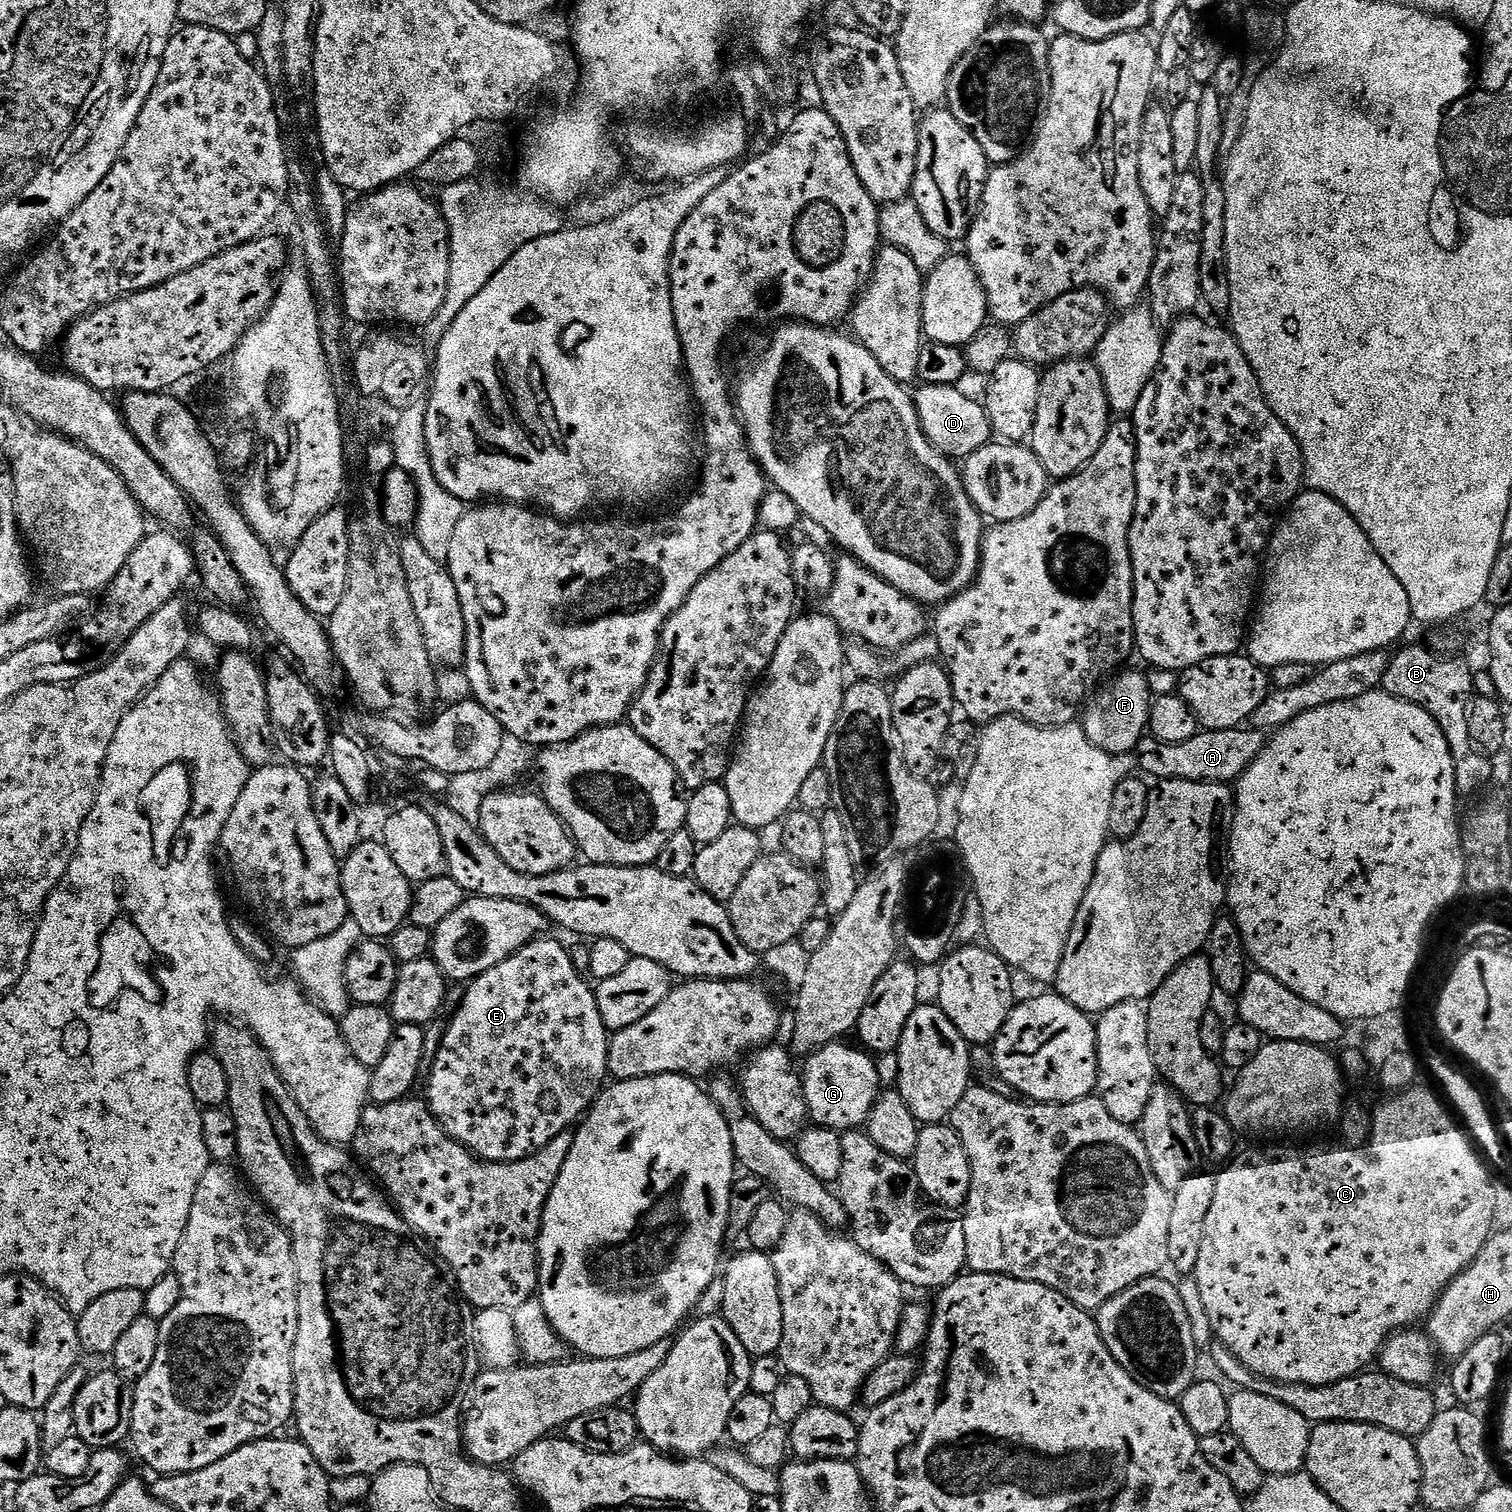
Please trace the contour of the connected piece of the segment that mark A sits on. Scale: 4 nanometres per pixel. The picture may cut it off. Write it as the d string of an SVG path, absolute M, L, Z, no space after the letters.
M1248 726L1217 732L1200 730L1194 738L1177 744L1167 744L1148 734L1138 742L1134 760L1139 771L1141 768L1145 772L1145 777L1156 776L1157 781L1193 780L1199 784L1231 785L1239 781L1240 775L1259 758L1265 743L1265 733Z

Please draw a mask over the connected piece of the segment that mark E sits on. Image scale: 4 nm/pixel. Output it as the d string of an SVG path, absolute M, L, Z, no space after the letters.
M544 939L533 940L521 952L516 952L509 960L502 961L497 968L491 968L489 972L484 972L467 985L468 993L465 994L456 1017L449 1022L448 1029L444 1032L444 1041L436 1052L436 1061L432 1064L432 1115L452 1139L464 1145L472 1155L493 1164L510 1164L514 1160L524 1160L527 1156L533 1156L539 1148L545 1148L554 1138L569 1131L596 1103L596 1097L600 1095L609 1079L610 1033L602 1022L593 985L580 976L578 970L574 970L574 962L568 957L568 948L565 945L560 945L556 940Z

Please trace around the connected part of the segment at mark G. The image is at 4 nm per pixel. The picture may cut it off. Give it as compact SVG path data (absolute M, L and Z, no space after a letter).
M844 1042L826 1044L811 1053L807 1057L808 1065L804 1070L802 1068L809 1117L819 1127L830 1128L841 1134L867 1125L868 1116L882 1091L880 1072L872 1061L875 1059L867 1051L856 1048L847 1048Z

